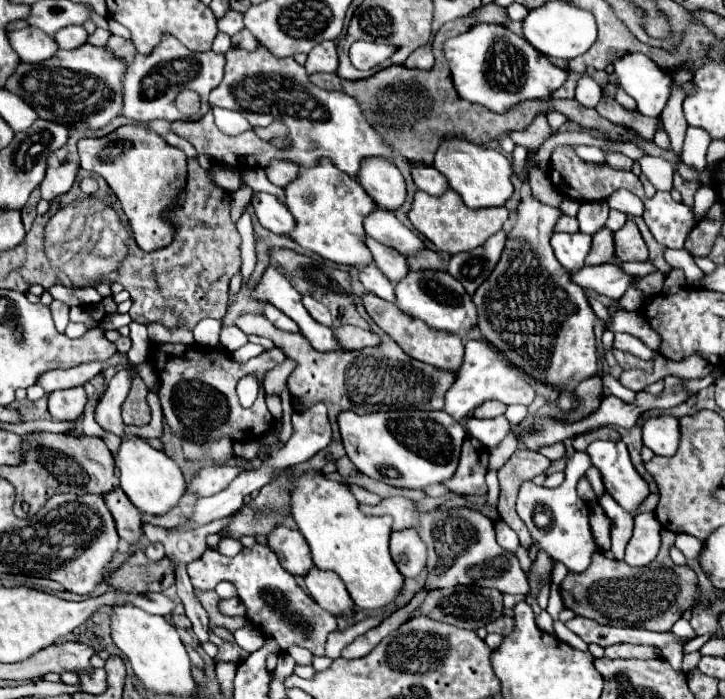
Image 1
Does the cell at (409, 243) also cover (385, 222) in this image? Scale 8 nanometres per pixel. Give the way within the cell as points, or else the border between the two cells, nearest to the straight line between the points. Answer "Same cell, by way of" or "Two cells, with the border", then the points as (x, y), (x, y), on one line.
Same cell, by way of (398, 232)

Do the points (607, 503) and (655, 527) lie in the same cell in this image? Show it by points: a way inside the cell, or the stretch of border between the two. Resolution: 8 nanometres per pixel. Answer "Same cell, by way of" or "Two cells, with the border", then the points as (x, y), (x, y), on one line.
Two cells, with the border (623, 562), (627, 544), (629, 543), (631, 536), (633, 535), (634, 517)

